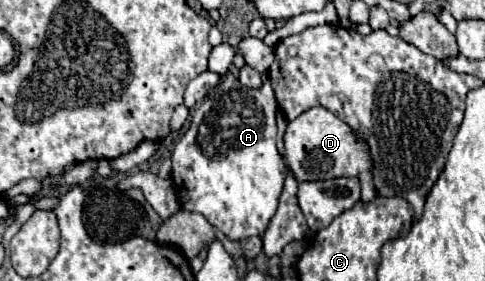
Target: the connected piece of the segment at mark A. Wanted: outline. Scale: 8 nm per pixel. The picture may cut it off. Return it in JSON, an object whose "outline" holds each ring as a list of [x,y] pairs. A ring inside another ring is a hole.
{"outline":[[[225,76],[219,86],[215,86],[203,100],[199,108],[191,114],[189,130],[173,146],[173,184],[177,186],[177,196],[183,208],[201,212],[215,228],[219,228],[231,240],[243,240],[247,236],[263,236],[269,220],[277,210],[277,200],[285,180],[285,160],[277,152],[277,102],[271,92],[269,80],[257,90],[243,88],[235,76]]]}

